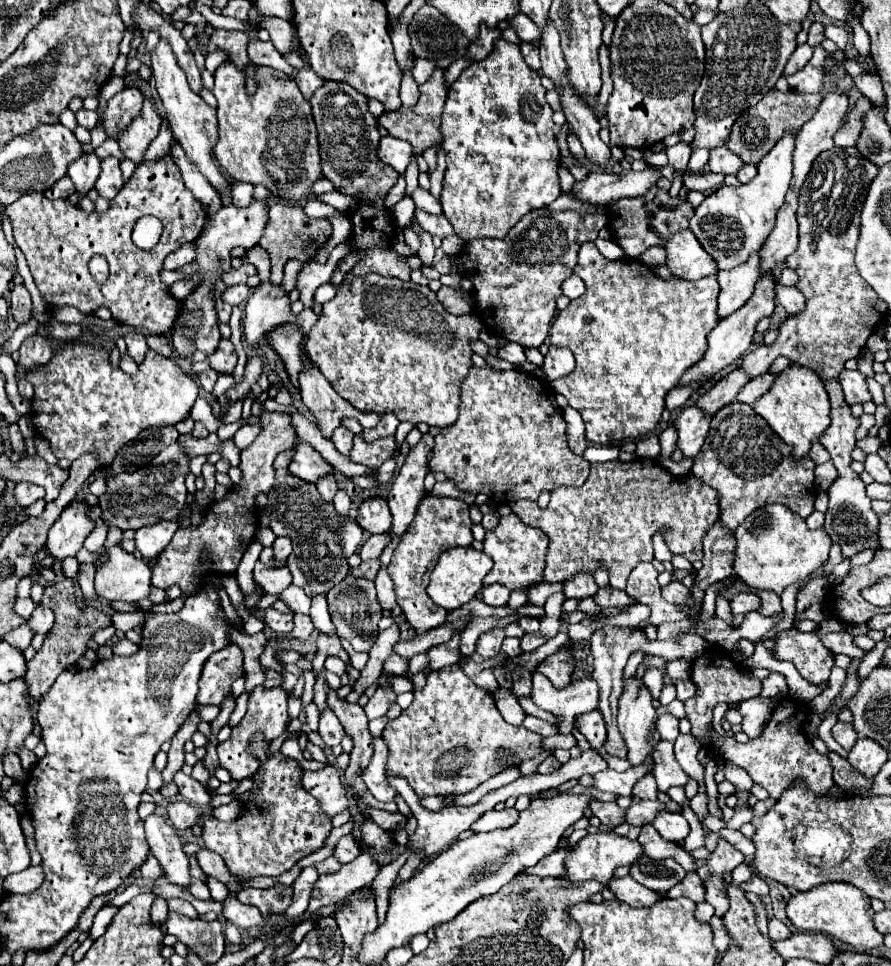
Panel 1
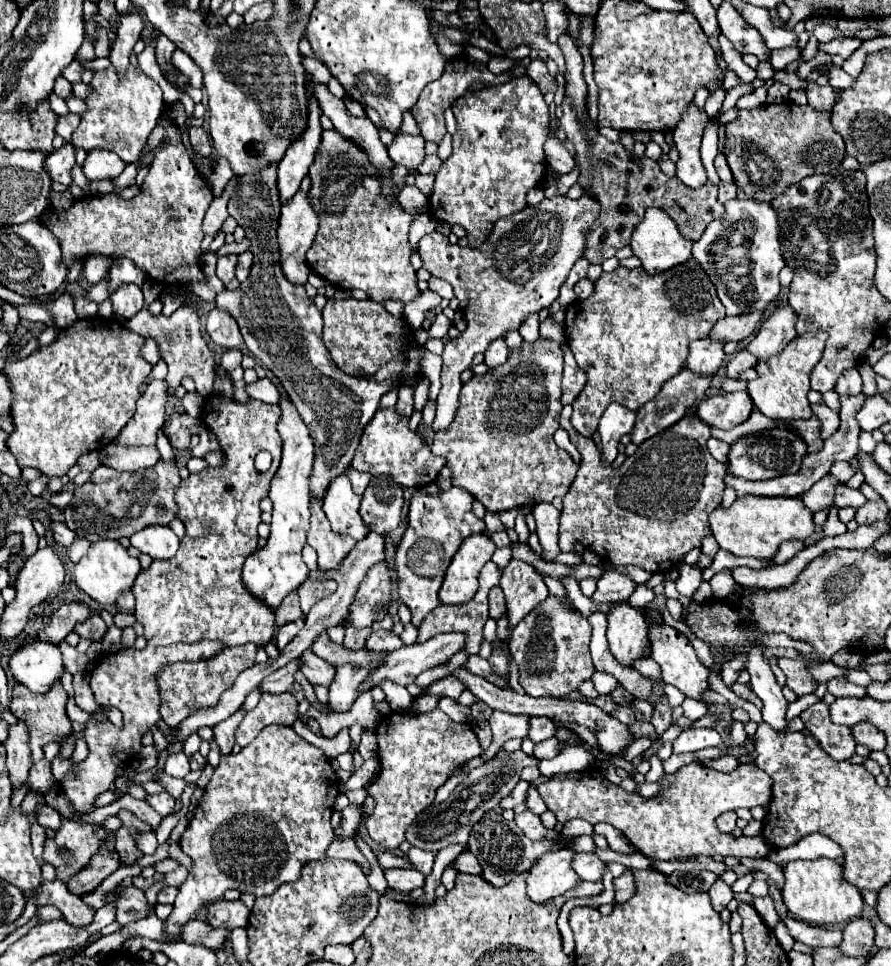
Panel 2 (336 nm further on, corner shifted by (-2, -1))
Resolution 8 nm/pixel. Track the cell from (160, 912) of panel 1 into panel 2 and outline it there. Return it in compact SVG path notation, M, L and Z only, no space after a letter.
M143 832L143 834L139 834L139 838L135 838L137 840L137 846L141 848L141 852L143 854L155 854L155 850L157 850L157 838L155 838L155 832Z

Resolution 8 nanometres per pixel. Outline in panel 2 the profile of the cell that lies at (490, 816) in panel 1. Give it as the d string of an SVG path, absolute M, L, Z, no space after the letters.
M523 812L523 814L515 814L515 824L521 828L521 832L531 838L531 840L539 840L539 838L555 838L553 830L547 830L539 816L531 814L531 812Z

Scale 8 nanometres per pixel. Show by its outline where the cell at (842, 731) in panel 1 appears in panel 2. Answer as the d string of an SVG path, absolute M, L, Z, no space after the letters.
M819 700L811 704L803 714L801 720L807 730L821 742L821 748L835 760L847 760L855 752L855 740L851 736L851 728L839 726L831 722L829 704Z

